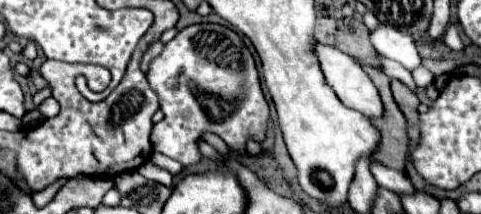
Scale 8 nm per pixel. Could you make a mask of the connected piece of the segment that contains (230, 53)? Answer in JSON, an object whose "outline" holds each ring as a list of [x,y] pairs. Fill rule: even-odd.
{"outline":[[[191,25],[165,43],[147,71],[149,87],[159,95],[163,121],[153,125],[153,151],[183,165],[201,161],[199,141],[205,133],[219,135],[229,149],[245,153],[249,139],[263,143],[267,137],[269,105],[263,97],[253,55],[241,37],[223,25]]]}

